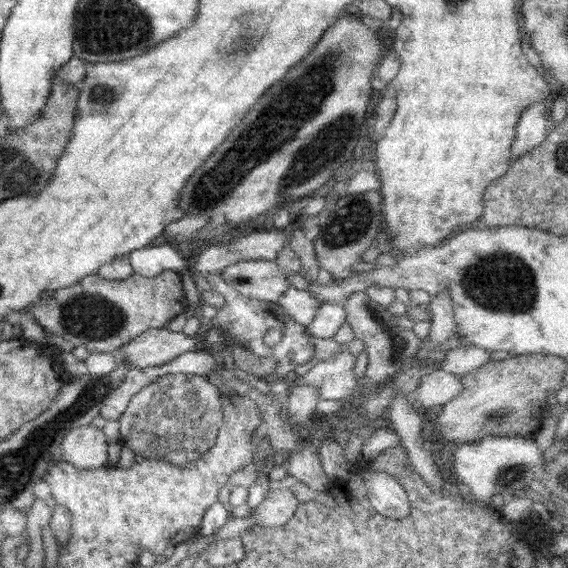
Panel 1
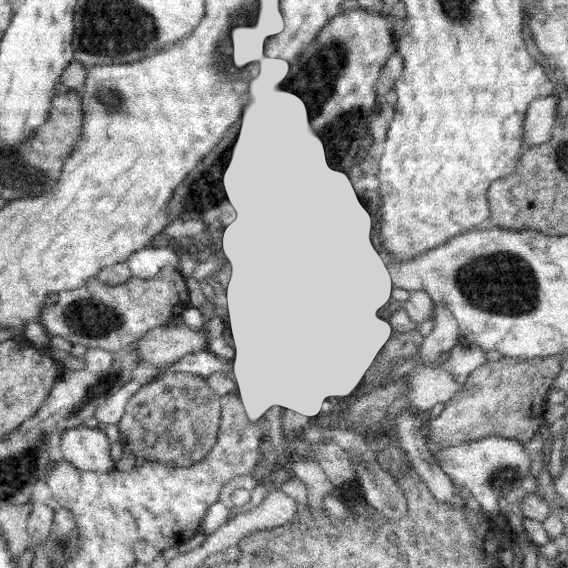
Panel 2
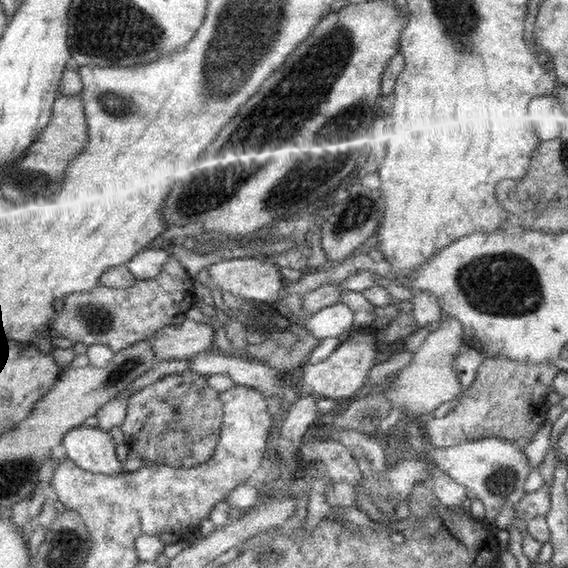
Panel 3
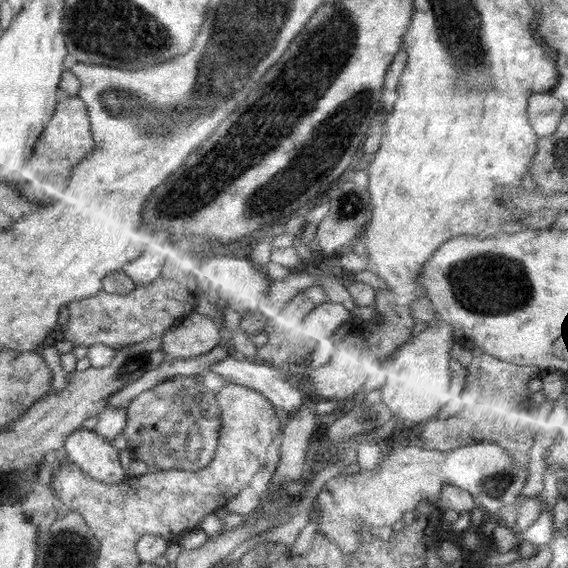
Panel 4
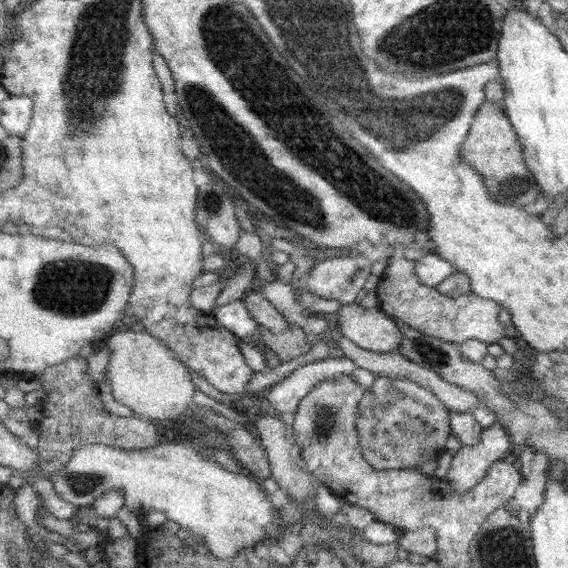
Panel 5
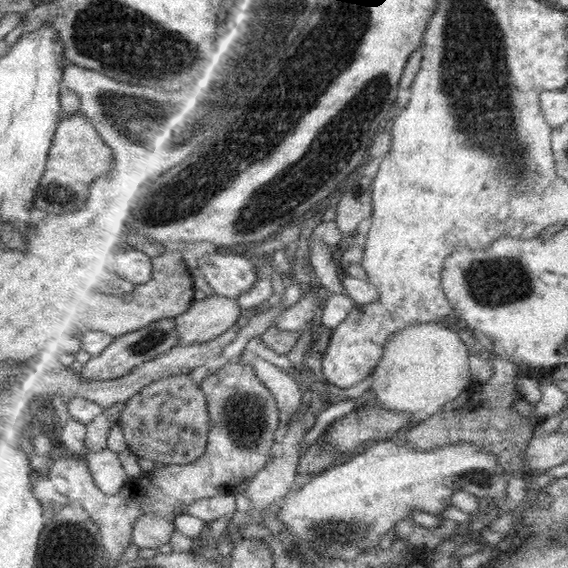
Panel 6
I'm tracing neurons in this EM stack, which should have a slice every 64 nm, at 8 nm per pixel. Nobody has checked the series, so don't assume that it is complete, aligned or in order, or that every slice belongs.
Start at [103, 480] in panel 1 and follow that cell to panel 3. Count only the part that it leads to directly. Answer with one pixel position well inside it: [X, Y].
[170, 502]

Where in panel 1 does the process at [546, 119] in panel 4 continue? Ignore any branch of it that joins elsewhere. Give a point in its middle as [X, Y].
[532, 128]

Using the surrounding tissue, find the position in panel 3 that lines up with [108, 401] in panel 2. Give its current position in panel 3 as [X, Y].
[112, 400]

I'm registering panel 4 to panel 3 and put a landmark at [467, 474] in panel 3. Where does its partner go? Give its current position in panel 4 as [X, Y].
[468, 477]

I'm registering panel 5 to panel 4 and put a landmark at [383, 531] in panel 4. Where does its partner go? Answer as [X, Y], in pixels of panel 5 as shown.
[189, 529]

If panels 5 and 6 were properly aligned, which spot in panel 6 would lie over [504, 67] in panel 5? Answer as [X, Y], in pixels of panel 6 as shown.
[60, 72]

